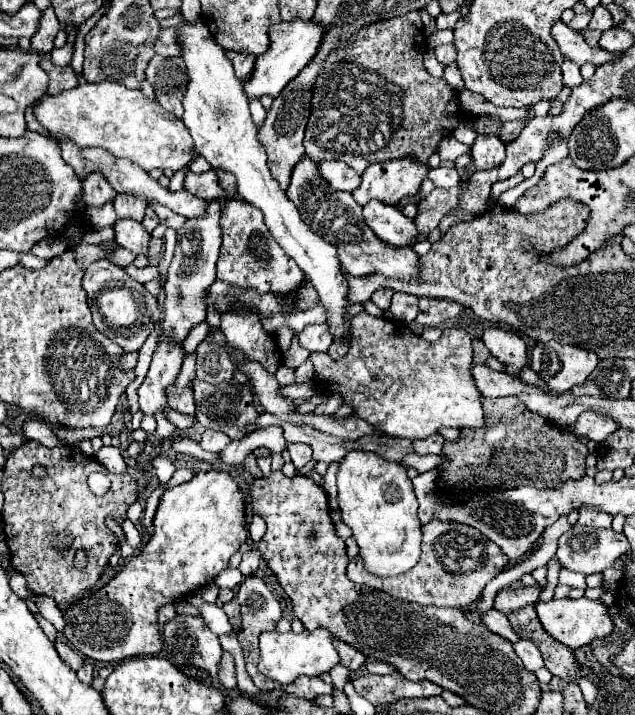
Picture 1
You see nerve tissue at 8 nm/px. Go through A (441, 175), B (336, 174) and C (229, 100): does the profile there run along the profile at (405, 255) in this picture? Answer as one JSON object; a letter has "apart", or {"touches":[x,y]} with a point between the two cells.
{"A":"apart","B":{"touches":[327,183]},"C":{"touches":[316,232]}}

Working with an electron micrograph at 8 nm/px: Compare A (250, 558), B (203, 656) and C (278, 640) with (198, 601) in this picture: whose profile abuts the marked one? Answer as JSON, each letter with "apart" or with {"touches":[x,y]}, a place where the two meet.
{"A":"apart","B":{"touches":[209,627]},"C":"apart"}

